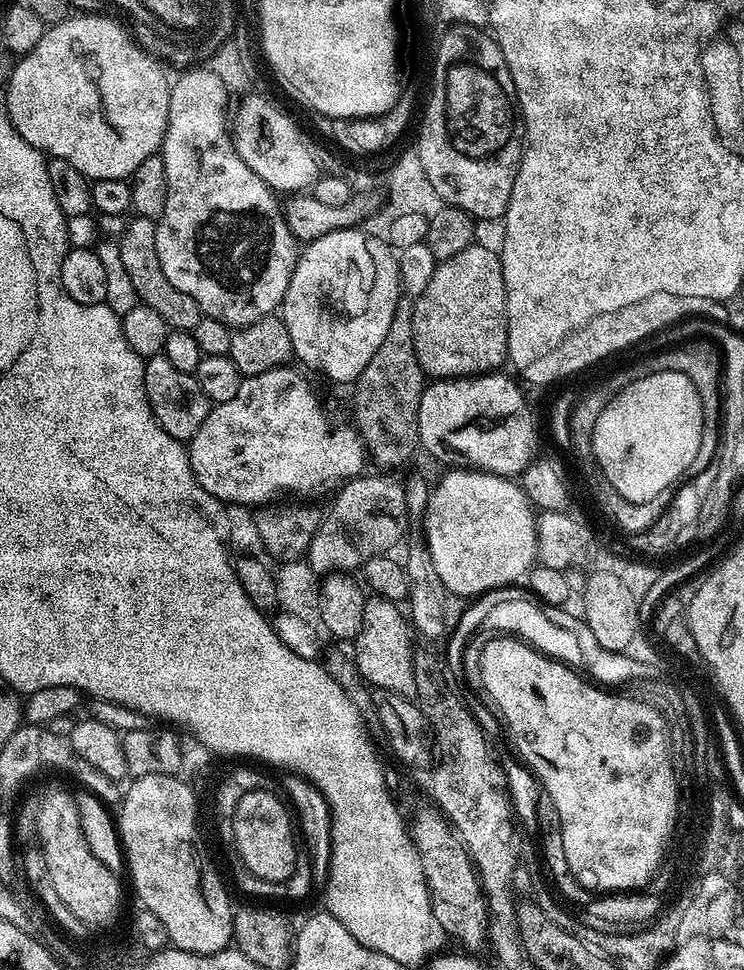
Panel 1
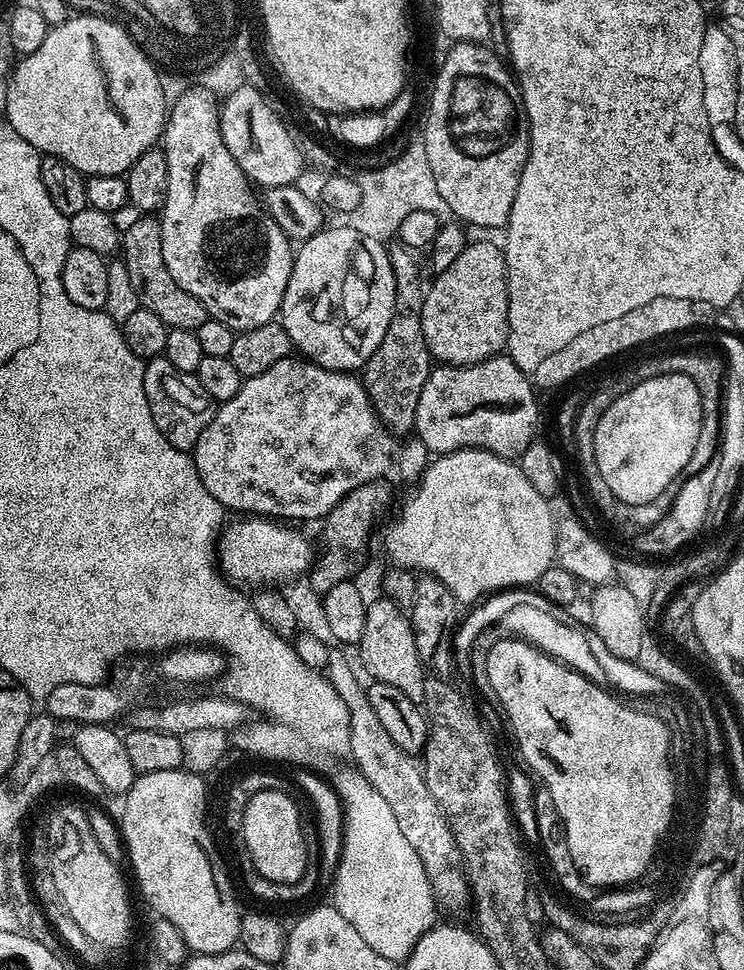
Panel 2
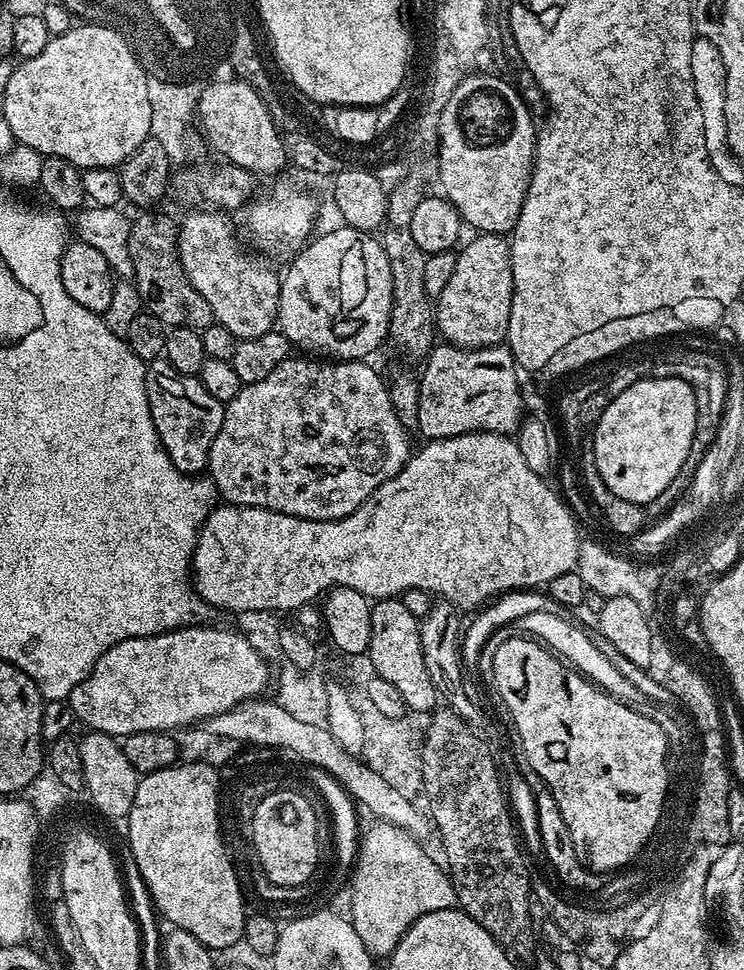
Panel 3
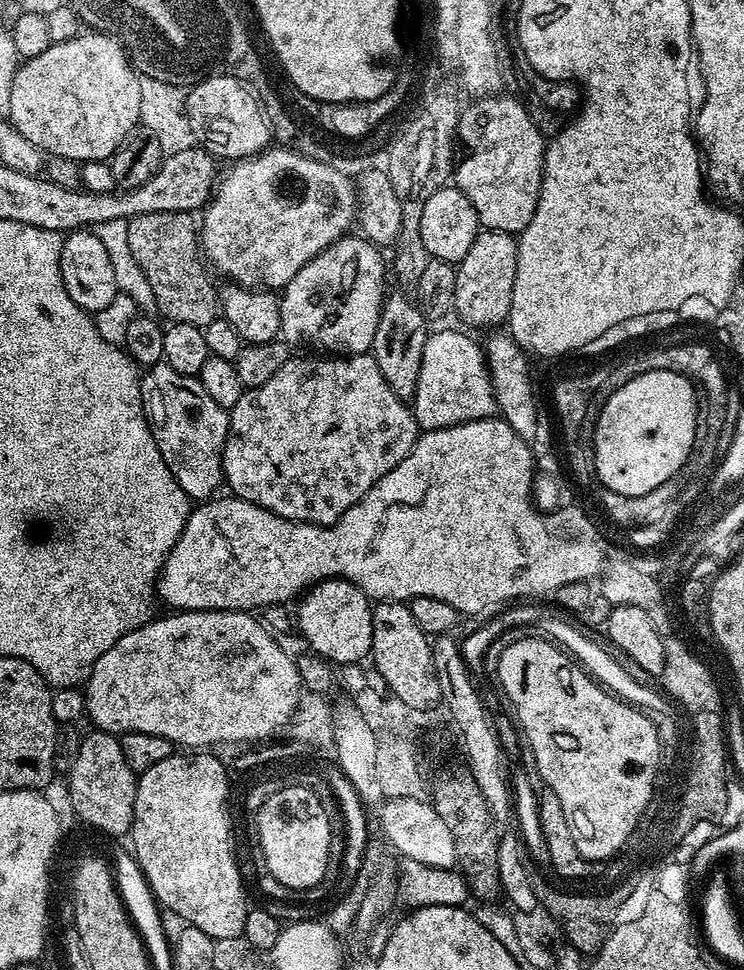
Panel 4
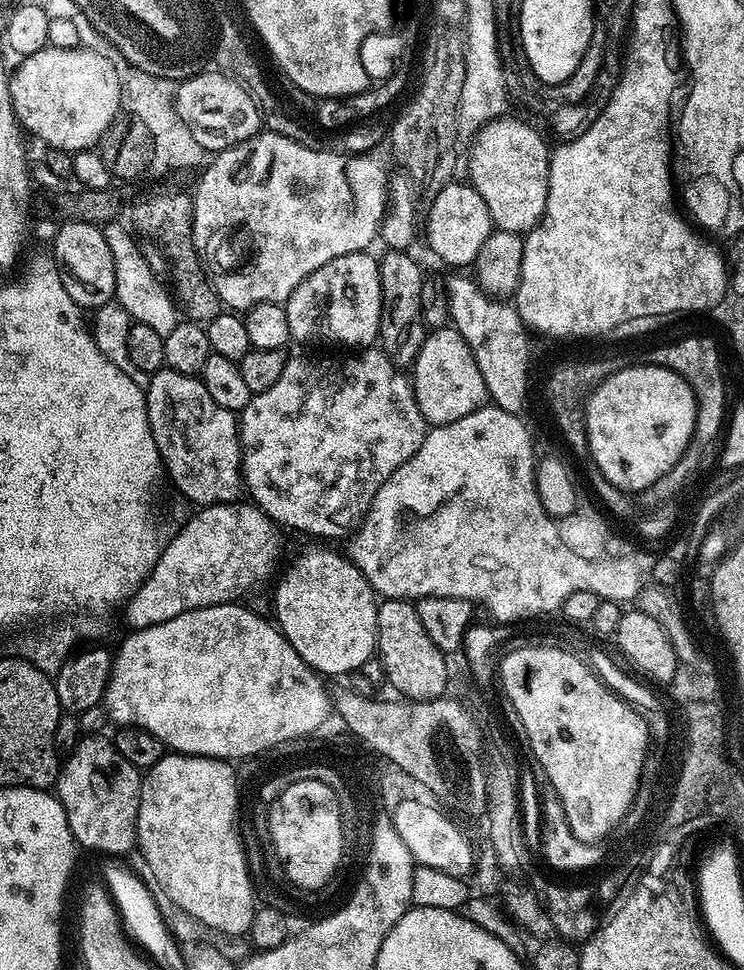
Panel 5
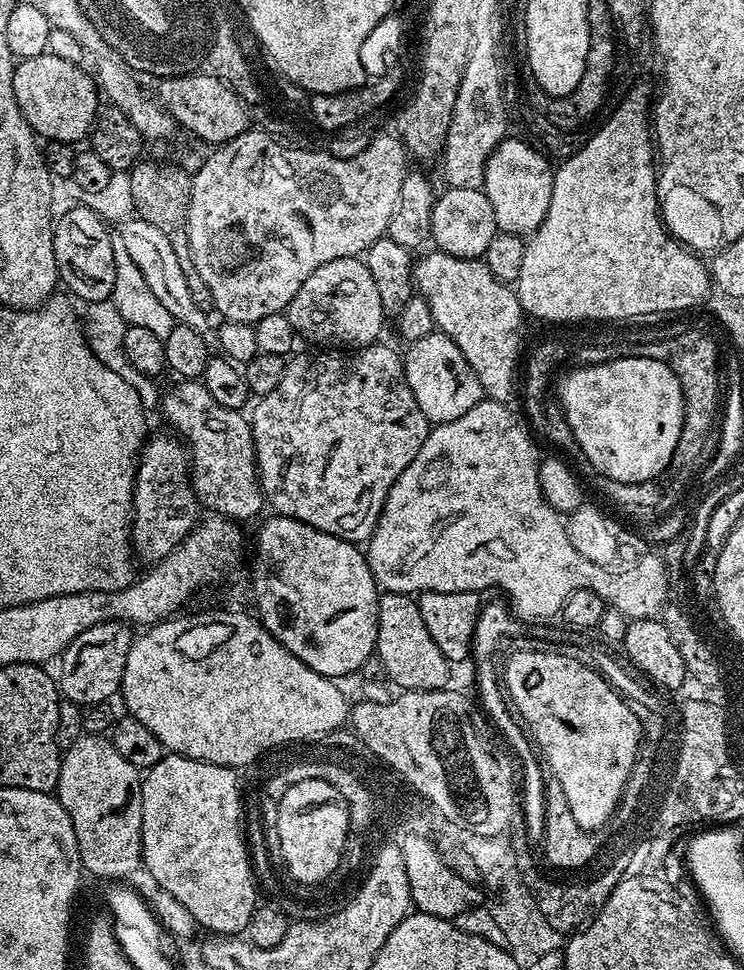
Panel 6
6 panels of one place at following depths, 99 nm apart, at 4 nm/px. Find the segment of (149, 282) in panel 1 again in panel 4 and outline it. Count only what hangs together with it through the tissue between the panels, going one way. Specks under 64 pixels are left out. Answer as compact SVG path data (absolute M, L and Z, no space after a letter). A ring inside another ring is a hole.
M155 212L132 217L128 221L130 254L134 254L138 266L142 266L142 274L146 274L146 282L150 282L150 290L154 294L155 311L165 321L205 328L218 318L218 288L217 285L212 285L212 280L208 277L209 269L202 259L198 239L198 224L192 219L193 217L186 212Z

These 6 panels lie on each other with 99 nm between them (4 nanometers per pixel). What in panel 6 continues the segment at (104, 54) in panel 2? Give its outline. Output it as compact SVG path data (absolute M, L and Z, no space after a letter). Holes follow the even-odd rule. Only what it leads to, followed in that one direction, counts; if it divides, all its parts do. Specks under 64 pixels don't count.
M47 54L20 60L15 65L14 98L37 137L45 141L61 140L64 144L72 144L91 133L98 115L98 85L82 69L80 64Z

